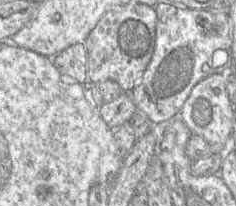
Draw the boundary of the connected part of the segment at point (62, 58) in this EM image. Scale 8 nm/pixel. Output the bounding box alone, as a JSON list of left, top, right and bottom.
[52,42,87,84]

